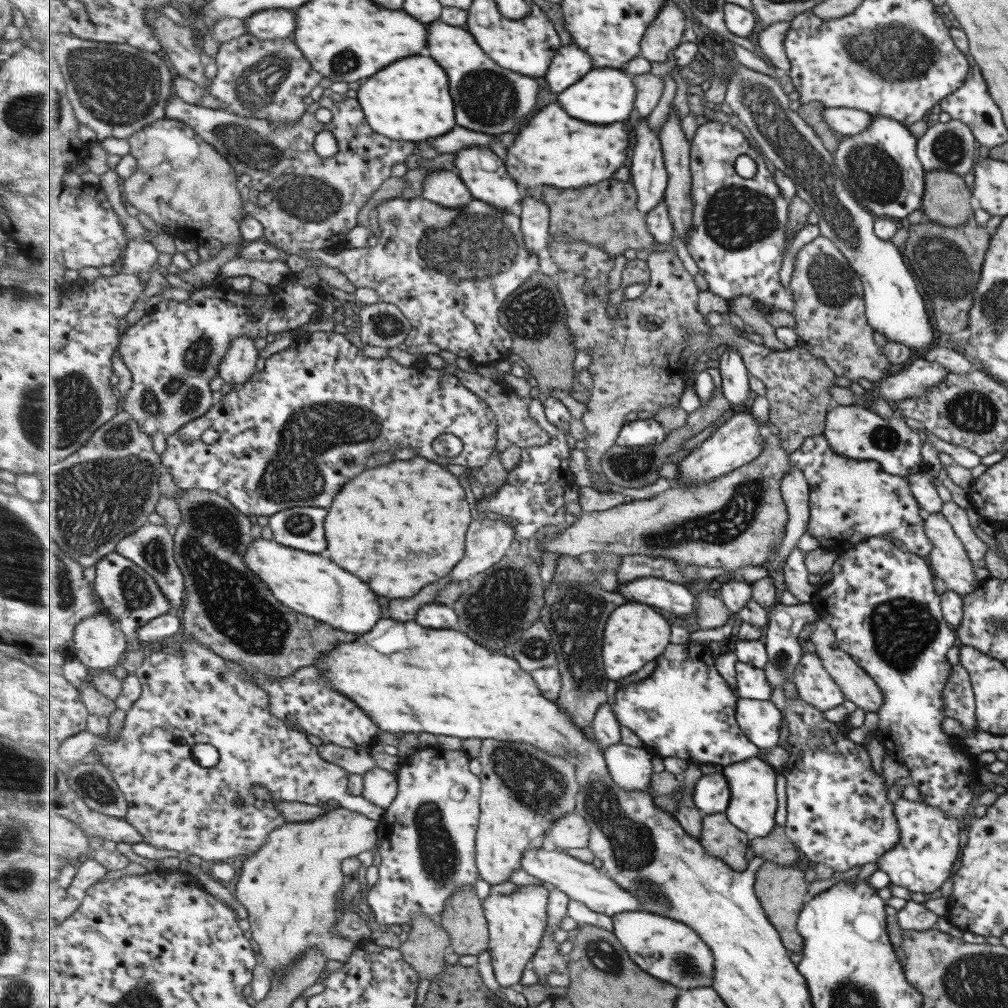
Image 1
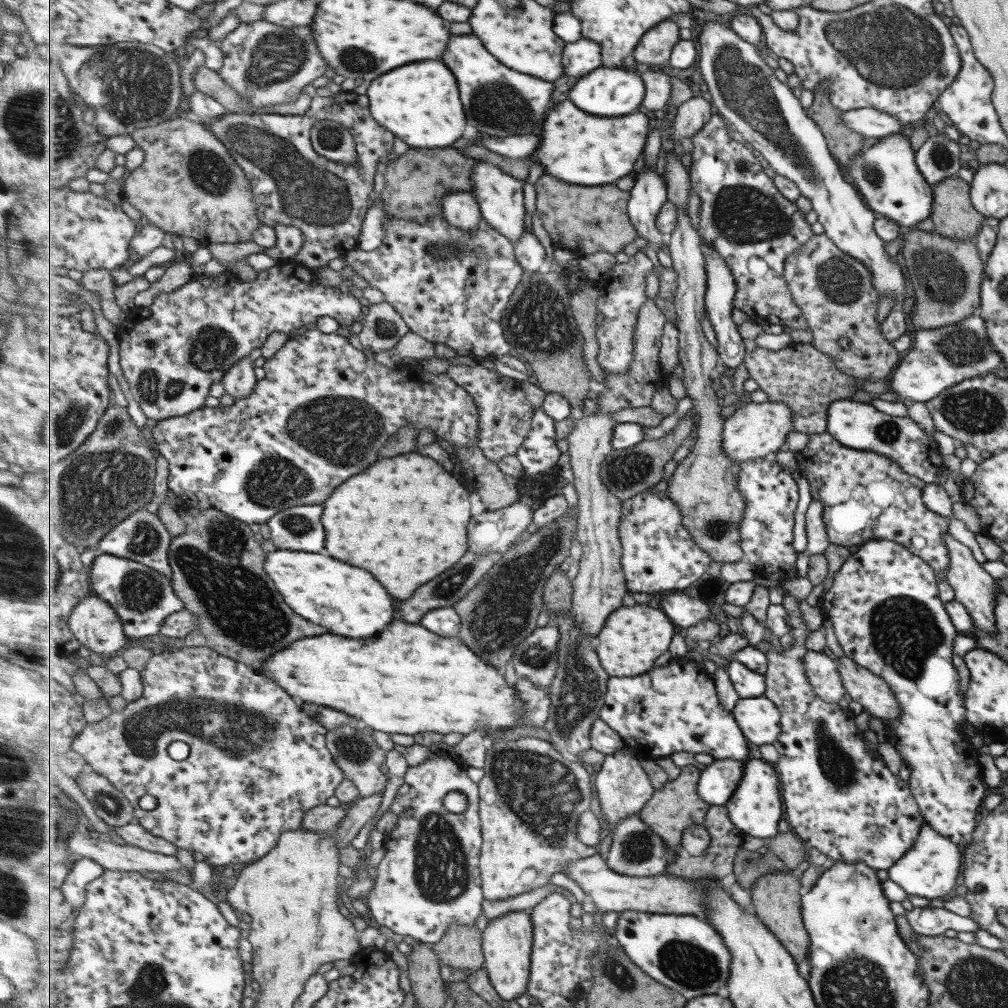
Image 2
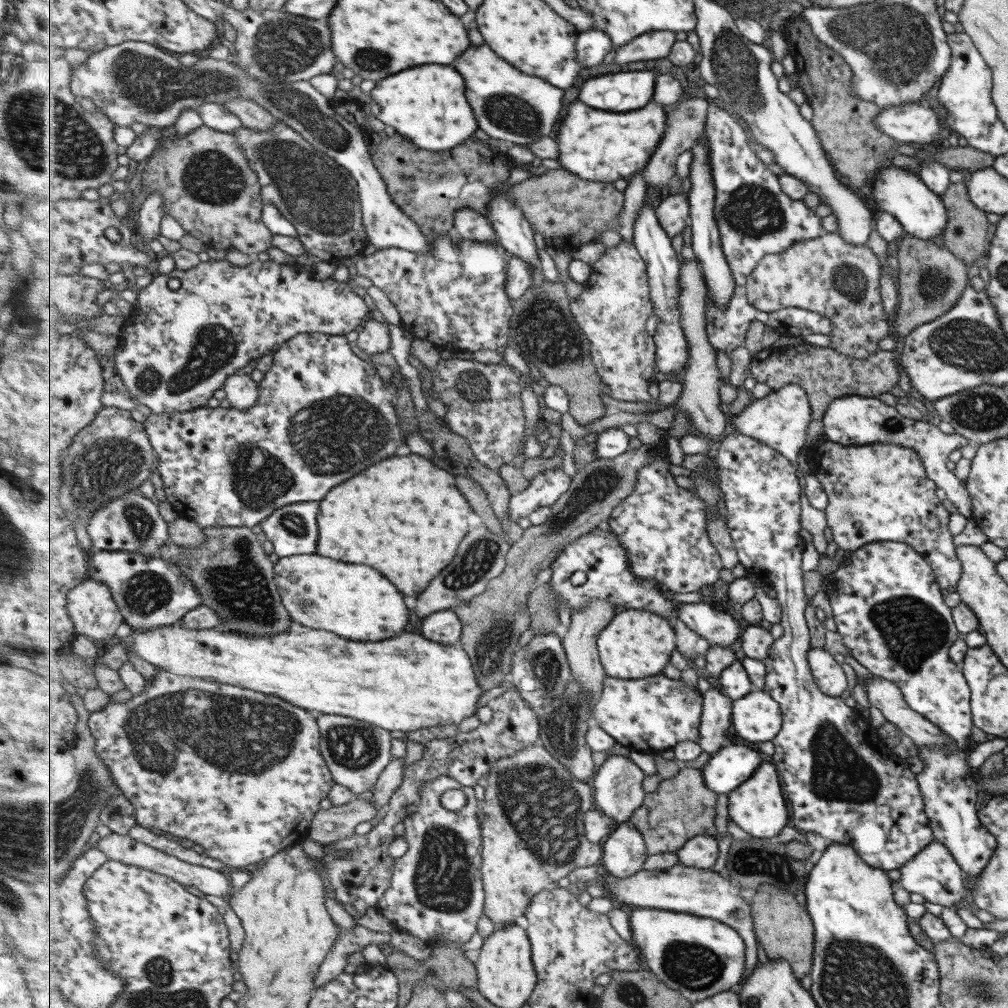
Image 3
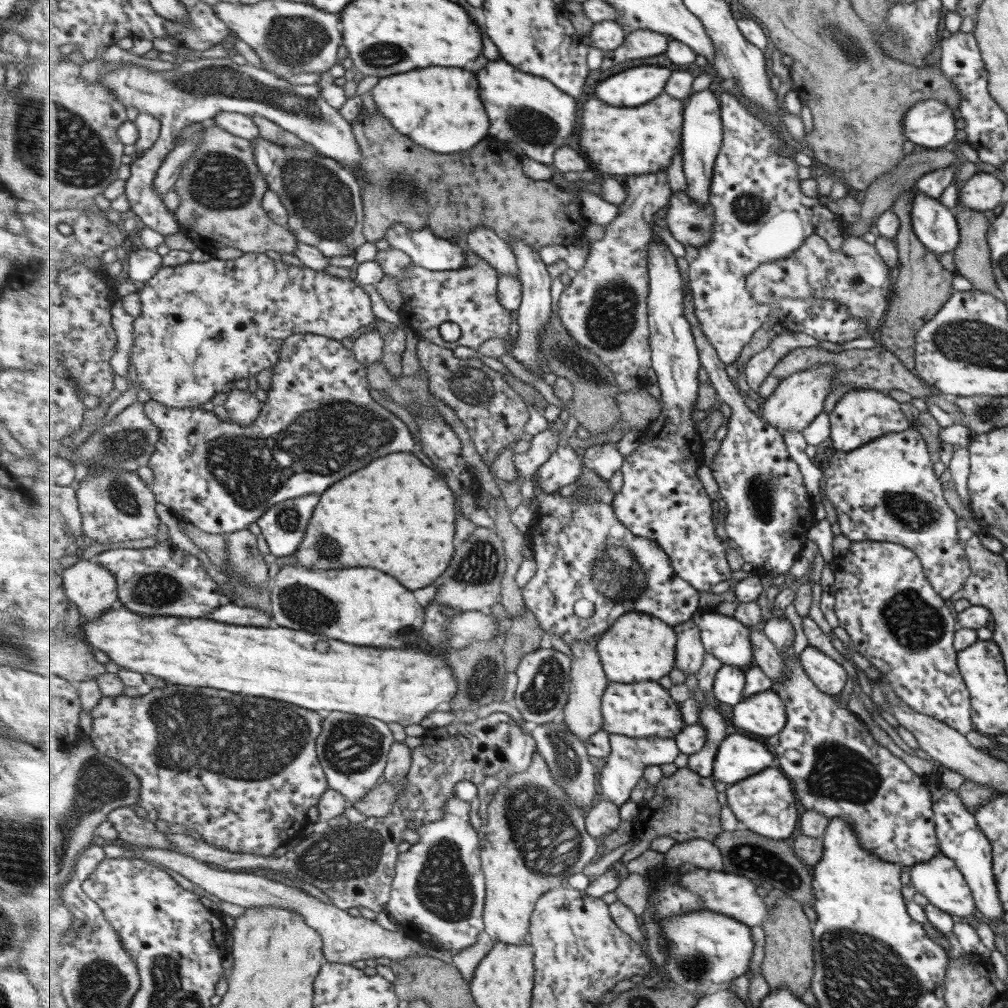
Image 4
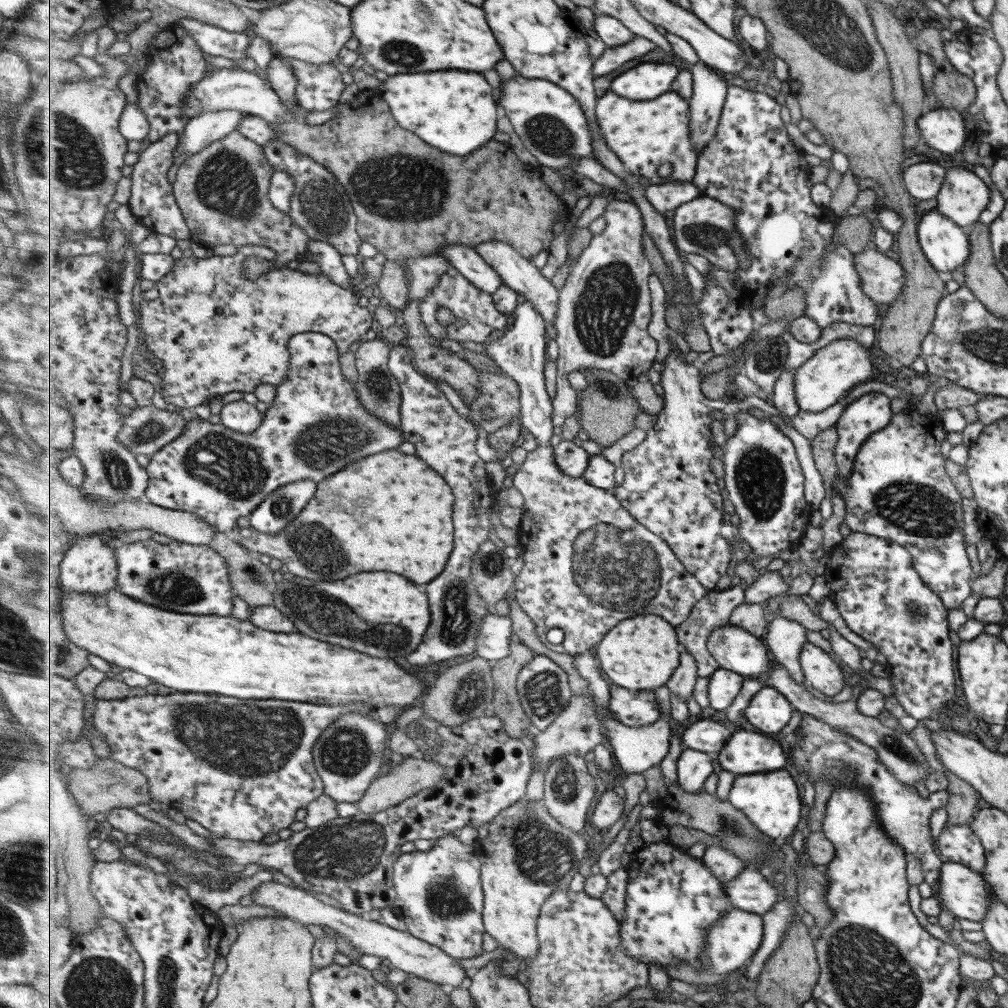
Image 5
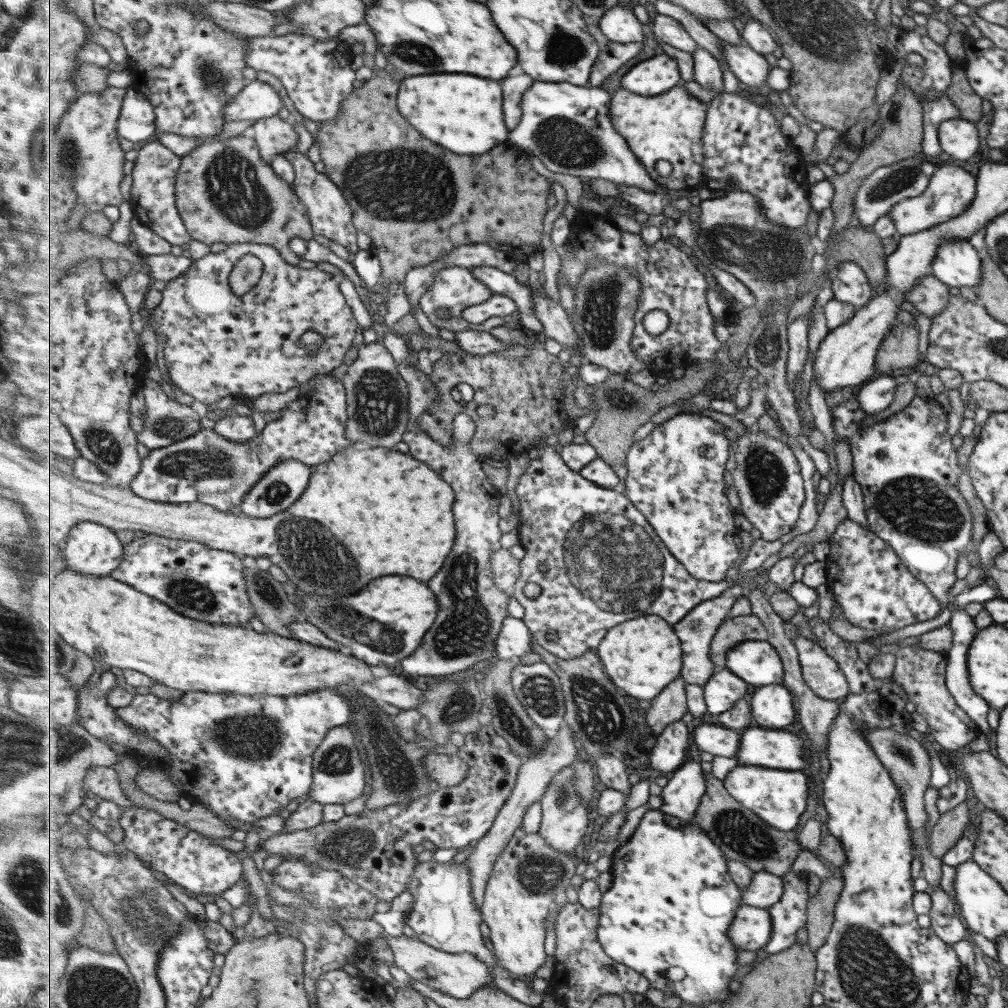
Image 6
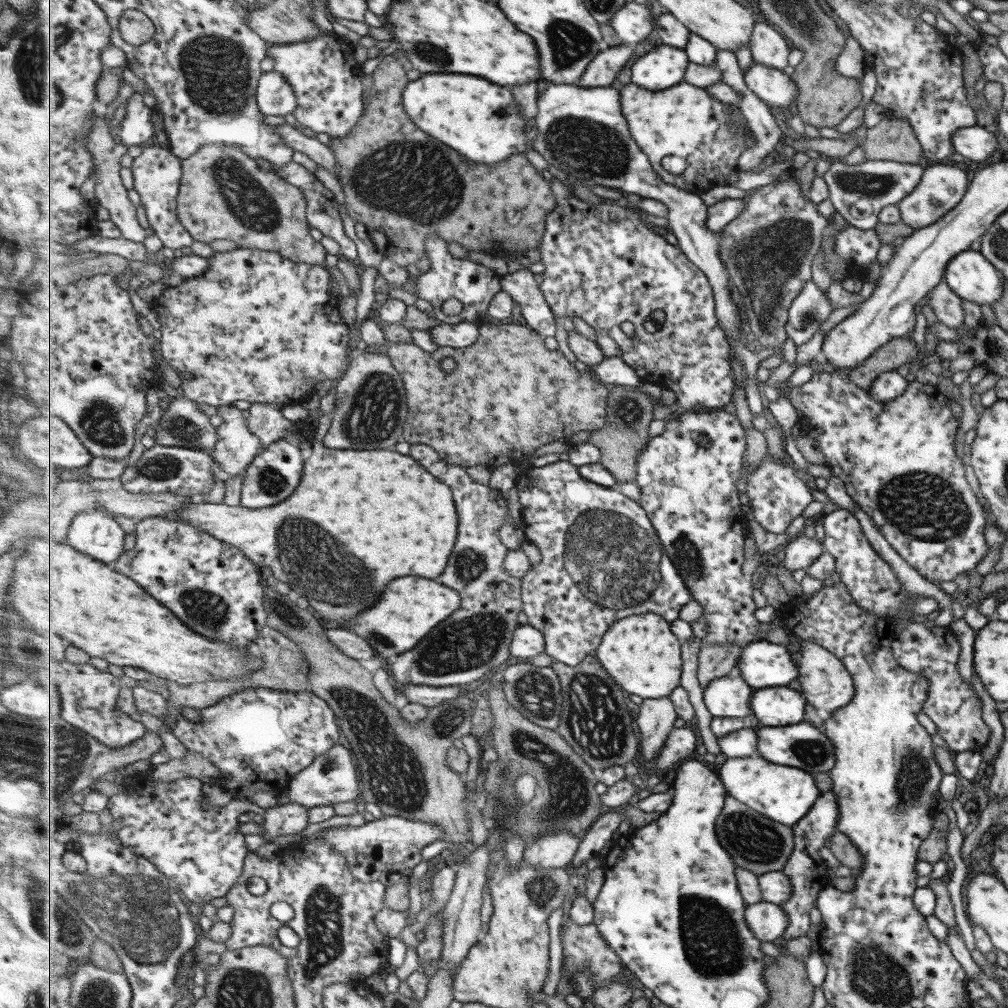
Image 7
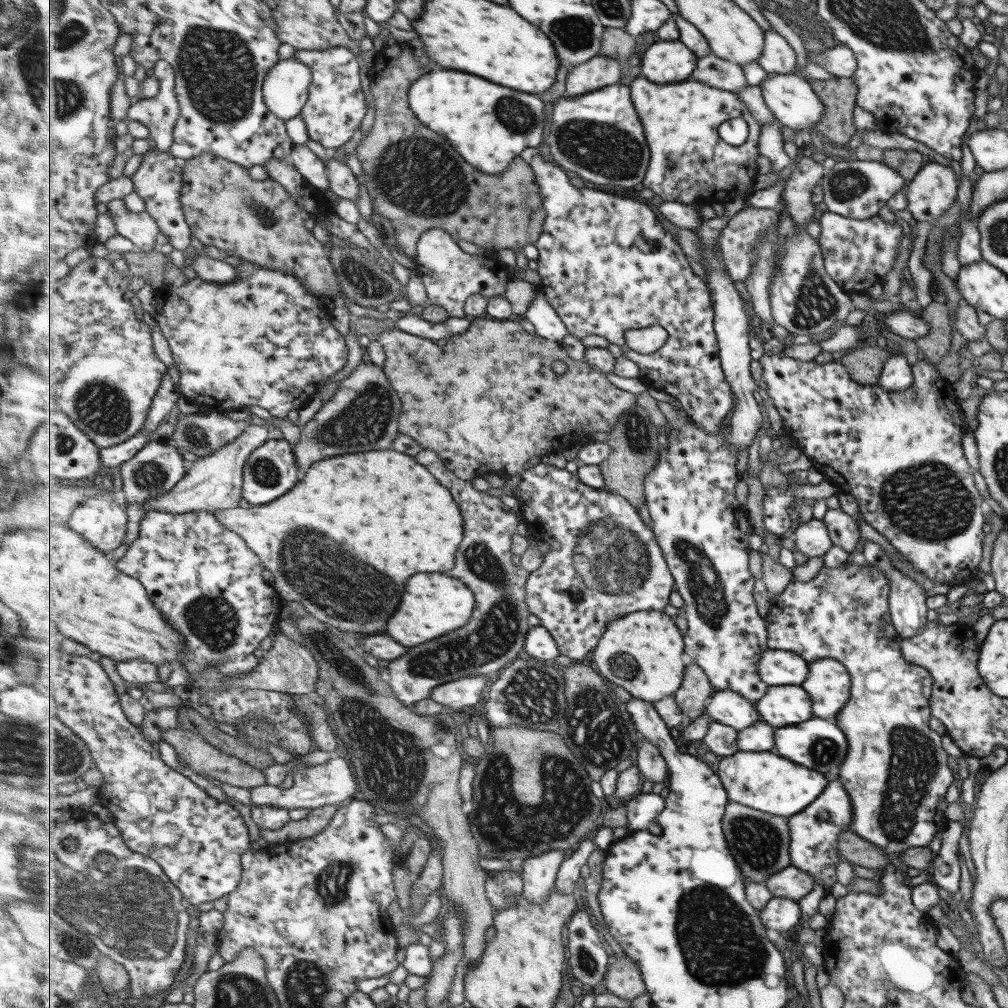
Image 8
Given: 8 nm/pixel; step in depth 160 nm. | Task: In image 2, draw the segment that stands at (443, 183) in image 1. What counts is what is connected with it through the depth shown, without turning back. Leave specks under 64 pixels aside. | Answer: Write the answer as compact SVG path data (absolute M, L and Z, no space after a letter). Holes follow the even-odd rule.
M455 191L443 198L443 213L453 228L477 232L484 222L482 208L471 191Z

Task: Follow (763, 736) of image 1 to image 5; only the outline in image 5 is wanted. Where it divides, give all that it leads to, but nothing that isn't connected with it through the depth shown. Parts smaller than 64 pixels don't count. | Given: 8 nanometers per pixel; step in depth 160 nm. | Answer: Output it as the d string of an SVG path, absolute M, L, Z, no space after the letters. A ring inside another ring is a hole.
M766 686L752 698L745 710L745 718L753 727L772 736L778 735L791 722L794 711L787 696L774 687Z

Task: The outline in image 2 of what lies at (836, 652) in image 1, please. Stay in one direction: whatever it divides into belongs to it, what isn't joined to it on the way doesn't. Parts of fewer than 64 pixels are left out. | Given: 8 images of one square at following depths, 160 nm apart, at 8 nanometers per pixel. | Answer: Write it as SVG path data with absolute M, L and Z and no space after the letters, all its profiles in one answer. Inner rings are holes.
M845 655L836 661L839 679L842 679L843 687L853 701L859 703L871 717L889 721L899 718L901 709L897 707L891 689L881 678Z

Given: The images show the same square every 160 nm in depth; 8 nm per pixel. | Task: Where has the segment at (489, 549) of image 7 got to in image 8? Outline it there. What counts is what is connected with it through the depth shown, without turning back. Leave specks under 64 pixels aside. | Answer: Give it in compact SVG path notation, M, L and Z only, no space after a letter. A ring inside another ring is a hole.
M422 448L415 458L419 458L443 486L451 486L451 492L463 510L467 530L455 560L455 570L449 574L455 574L474 591L476 607L465 626L414 646L404 657L390 661L388 679L391 687L409 708L426 701L439 686L466 677L496 677L524 651L527 633L533 627L529 624L531 611L526 589L531 572L521 568L511 550L513 535L517 534L522 518L505 506L501 498L477 490L471 480L458 478L434 450Z

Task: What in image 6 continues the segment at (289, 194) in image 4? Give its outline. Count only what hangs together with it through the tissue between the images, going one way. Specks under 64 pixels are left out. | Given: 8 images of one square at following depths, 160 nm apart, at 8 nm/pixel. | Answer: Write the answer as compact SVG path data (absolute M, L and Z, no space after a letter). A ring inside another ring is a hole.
M292 149L284 152L285 158L289 158L297 172L297 179L294 182L295 190L301 198L306 211L309 211L312 230L315 235L321 235L329 240L344 246L351 254L357 254L359 244L357 244L357 230L354 226L354 210L348 205L346 196L339 188L333 178L328 175L324 168L318 164L313 164L307 155Z

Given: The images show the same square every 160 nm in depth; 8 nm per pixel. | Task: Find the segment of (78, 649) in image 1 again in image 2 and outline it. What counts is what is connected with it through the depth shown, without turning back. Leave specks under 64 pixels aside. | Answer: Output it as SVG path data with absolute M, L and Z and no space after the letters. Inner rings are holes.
M94 593L78 604L70 618L70 629L83 646L103 656L125 648L129 638L118 611Z

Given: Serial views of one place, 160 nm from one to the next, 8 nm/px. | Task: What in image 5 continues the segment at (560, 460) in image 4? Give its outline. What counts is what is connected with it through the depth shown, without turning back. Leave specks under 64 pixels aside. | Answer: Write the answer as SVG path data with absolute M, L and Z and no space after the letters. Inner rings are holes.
M562 440L554 447L554 453L558 467L565 475L575 479L584 477L591 458L585 448L577 446L573 441Z

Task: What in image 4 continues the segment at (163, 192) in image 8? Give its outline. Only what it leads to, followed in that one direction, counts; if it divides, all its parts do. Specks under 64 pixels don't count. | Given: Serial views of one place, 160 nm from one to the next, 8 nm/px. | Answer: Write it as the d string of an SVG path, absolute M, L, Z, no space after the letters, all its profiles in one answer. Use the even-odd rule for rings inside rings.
M201 58L194 61L185 61L171 70L151 71L146 67L139 66L135 62L122 63L116 71L109 71L102 76L104 85L116 94L116 97L127 107L132 106L140 113L146 112L155 118L158 118L162 124L160 139L144 154L136 155L130 164L131 175L125 182L125 194L129 199L132 211L138 215L145 227L160 233L163 237L183 232L179 219L175 212L169 212L163 195L159 195L154 189L154 180L159 168L167 155L177 146L179 134L185 130L185 126L203 122L207 118L214 118L223 111L240 112L249 116L263 115L273 122L279 123L279 126L294 132L299 138L302 138L312 148L315 148L321 155L334 158L348 168L360 168L364 159L359 141L355 136L352 121L347 122L338 108L331 106L323 96L322 88L319 85L294 85L287 78L278 77L275 73L265 68L259 68L255 65L235 64L230 58Z

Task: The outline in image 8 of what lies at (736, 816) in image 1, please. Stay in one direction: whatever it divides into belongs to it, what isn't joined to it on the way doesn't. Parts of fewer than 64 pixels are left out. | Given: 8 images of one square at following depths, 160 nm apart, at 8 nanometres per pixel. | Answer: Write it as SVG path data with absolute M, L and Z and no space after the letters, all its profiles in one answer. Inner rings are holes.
M739 751L720 760L717 774L722 778L731 801L788 820L817 800L828 783L819 771L795 764L774 751Z

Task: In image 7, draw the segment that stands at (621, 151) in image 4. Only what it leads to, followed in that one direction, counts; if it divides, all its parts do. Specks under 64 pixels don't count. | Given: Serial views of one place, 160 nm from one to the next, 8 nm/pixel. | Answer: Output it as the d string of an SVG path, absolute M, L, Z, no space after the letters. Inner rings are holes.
M686 81L673 86L671 89L659 90L659 92L645 90L637 84L629 84L620 91L623 98L623 114L627 114L626 118L633 138L642 147L643 152L650 158L654 169L658 171L667 184L684 188L699 195L707 192L711 187L724 185L725 180L733 171L741 171L738 168L739 157L747 150L748 146L744 142L744 134L738 134L738 130L734 128L736 120L732 120L734 112L741 111L739 107L725 104L713 98L705 87L698 87ZM665 156L679 156L685 159L685 170L681 174L667 172L663 168Z

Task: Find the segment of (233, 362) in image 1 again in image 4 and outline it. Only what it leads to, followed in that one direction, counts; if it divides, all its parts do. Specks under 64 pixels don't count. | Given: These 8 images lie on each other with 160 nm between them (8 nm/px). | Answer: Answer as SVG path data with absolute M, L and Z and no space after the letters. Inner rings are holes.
M234 388L227 394L225 408L231 421L248 425L259 418L263 407L261 404L251 390Z

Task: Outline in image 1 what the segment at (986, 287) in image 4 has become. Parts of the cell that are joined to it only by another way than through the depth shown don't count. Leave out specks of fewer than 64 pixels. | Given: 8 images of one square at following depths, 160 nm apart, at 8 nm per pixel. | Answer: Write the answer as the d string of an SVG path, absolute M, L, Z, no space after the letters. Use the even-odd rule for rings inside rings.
M924 171L921 211L924 219L939 226L957 228L973 217L972 194L962 175L949 171Z

